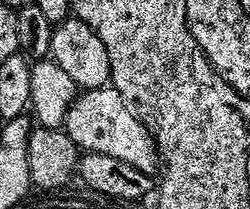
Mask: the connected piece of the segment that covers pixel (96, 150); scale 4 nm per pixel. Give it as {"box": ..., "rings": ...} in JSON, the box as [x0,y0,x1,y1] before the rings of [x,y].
{"box":[63,85,159,175],"rings":[[[112,85],[101,86],[97,90],[86,90],[78,93],[77,99],[71,104],[71,108],[65,117],[63,127],[67,136],[76,144],[78,151],[103,156],[115,156],[127,164],[131,164],[136,170],[142,170],[147,175],[154,173],[153,169],[159,166],[159,151],[157,140],[153,137],[150,127],[143,121],[142,115],[123,97]]]}

